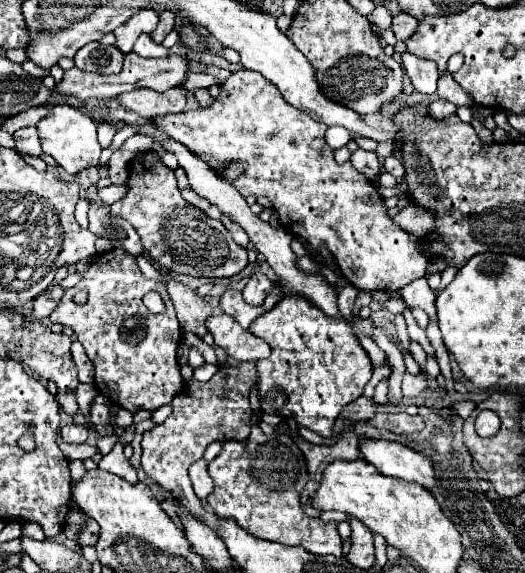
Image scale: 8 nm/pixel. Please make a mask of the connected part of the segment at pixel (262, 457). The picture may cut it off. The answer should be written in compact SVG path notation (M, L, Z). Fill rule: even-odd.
M256 425L256 433L244 441L226 441L218 457L208 463L214 489L208 505L218 517L234 519L258 539L282 545L302 545L316 555L342 557L342 537L336 523L312 519L302 511L300 493L310 481L304 453L288 435L266 435Z

